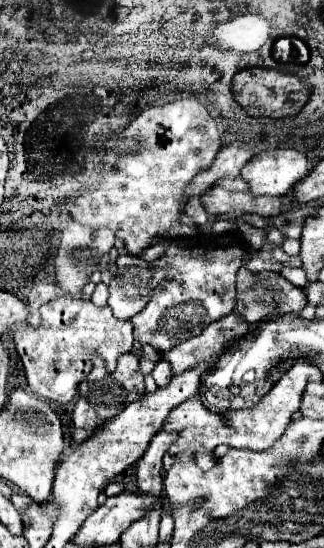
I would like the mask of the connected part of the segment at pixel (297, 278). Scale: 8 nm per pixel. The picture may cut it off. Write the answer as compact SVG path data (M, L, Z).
M283 268L281 270L281 274L291 282L291 284L295 284L295 286L299 286L299 288L305 288L307 286L307 276L305 276L305 272L301 270L301 268Z

